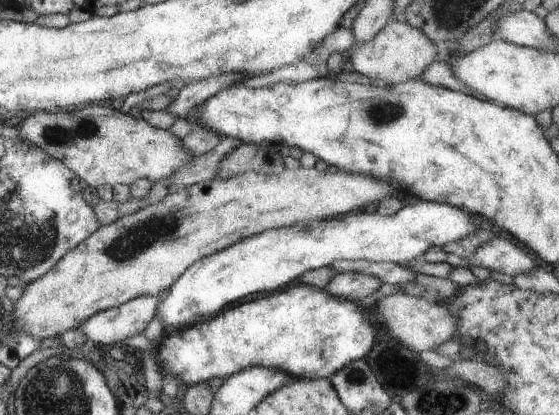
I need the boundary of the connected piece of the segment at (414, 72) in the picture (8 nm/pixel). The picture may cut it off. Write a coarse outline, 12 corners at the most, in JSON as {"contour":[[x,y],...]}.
{"contour":[[388,21],[350,47],[353,71],[379,86],[419,75],[440,46]]}

